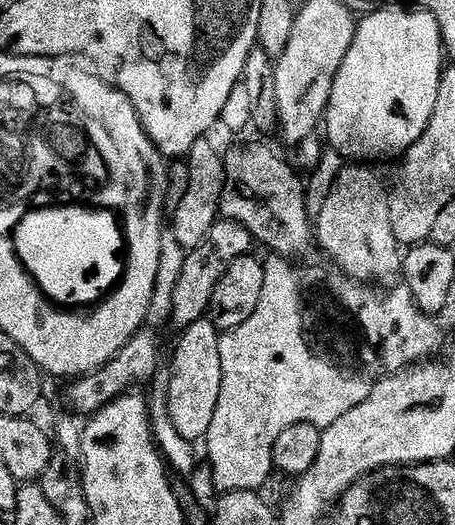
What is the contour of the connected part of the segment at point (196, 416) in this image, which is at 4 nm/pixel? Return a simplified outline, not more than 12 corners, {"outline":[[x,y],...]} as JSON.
{"outline":[[191,322],[166,401],[186,441],[207,439],[222,392],[221,331]]}

